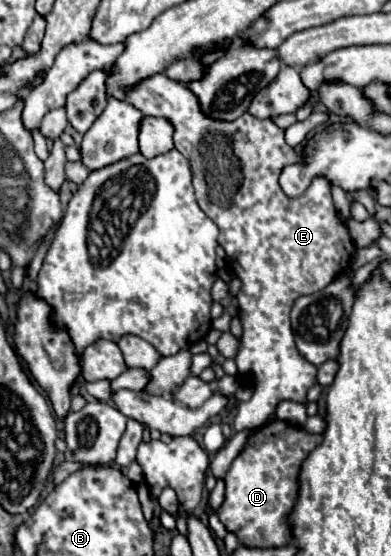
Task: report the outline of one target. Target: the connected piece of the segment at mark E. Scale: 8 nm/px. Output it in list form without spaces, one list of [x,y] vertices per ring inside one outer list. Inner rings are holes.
[[[156,74],[154,78],[142,80],[134,90],[128,90],[128,102],[138,108],[146,116],[162,116],[174,126],[176,150],[188,158],[192,168],[192,182],[196,190],[196,198],[200,208],[206,212],[210,220],[220,228],[218,242],[226,250],[232,272],[242,280],[242,288],[238,292],[238,312],[242,322],[242,338],[240,350],[236,354],[238,374],[248,374],[252,378],[254,394],[250,400],[238,404],[238,412],[234,418],[234,430],[256,430],[266,424],[268,416],[276,410],[278,402],[292,400],[306,404],[306,394],[316,384],[318,368],[300,356],[294,334],[290,328],[290,308],[296,298],[304,294],[314,294],[328,286],[340,272],[348,268],[356,246],[348,234],[346,224],[338,218],[330,184],[324,178],[316,178],[310,188],[298,198],[286,198],[282,188],[278,186],[278,174],[282,166],[290,162],[298,162],[298,152],[294,152],[284,142],[284,130],[278,128],[272,120],[260,120],[252,114],[242,114],[234,122],[214,122],[206,118],[198,106],[198,100],[184,84],[170,80],[164,74]]]

